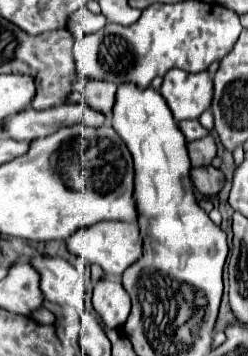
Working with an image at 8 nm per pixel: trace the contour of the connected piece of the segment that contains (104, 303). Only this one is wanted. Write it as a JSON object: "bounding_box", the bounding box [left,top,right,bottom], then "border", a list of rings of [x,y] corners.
{"bounding_box":[92,279,130,329],"border":[[[102,279],[94,287],[92,295],[94,311],[100,315],[102,323],[110,329],[120,329],[130,313],[130,297],[122,289],[122,283]]]}

